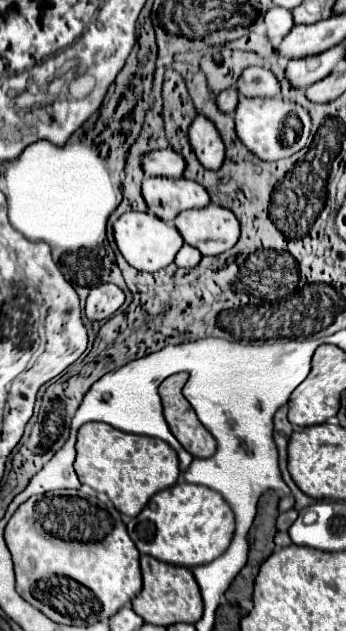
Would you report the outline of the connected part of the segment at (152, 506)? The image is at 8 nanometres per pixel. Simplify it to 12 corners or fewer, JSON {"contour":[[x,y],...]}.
{"contour":[[177,483],[149,499],[129,537],[191,569],[231,543],[217,491]]}

